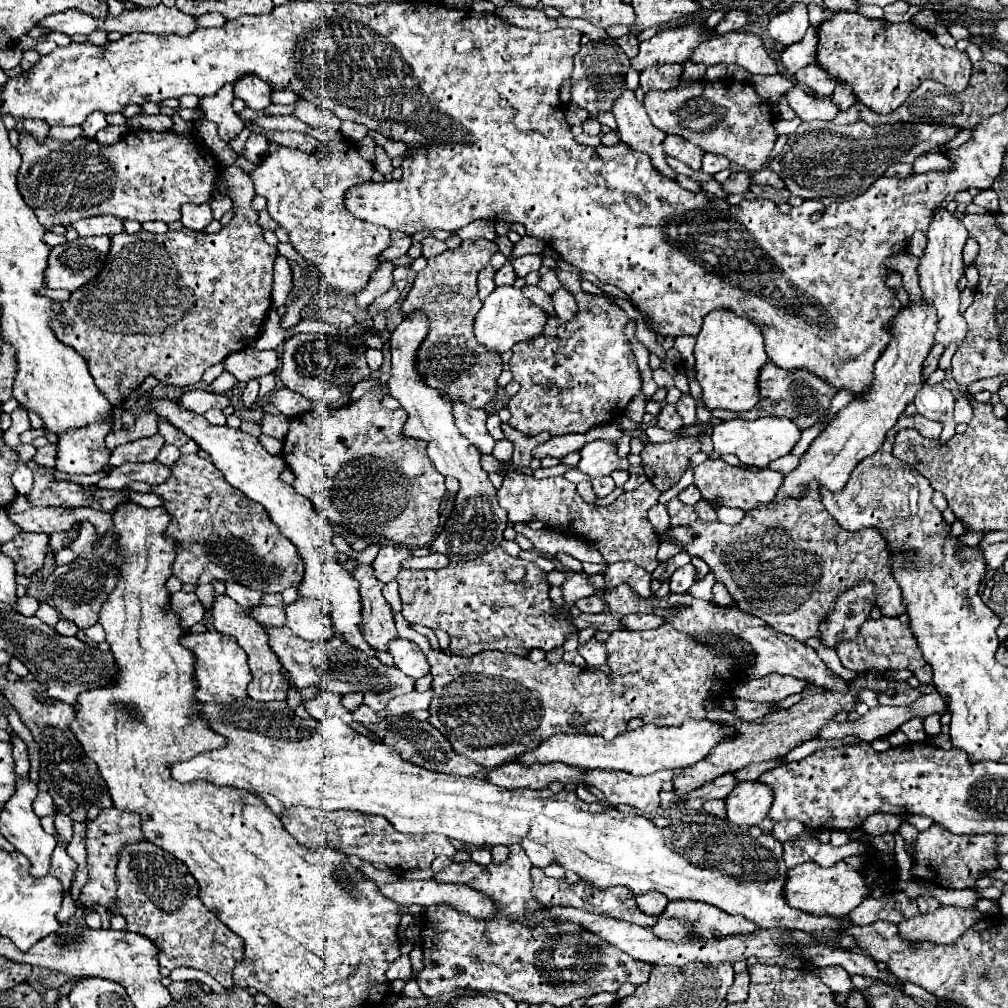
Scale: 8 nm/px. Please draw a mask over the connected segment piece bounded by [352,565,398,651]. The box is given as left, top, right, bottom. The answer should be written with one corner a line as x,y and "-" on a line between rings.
356,565
352,571
354,579
360,583
360,601
362,601
362,635
364,639
380,651
386,651
386,643
396,639
396,627
392,609
382,597
382,583
372,577
372,565

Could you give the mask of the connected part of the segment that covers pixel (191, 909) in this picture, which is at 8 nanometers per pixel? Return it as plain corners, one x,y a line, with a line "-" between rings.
142,841
138,845
130,845
128,849
122,851
122,857
118,861
118,909
114,913
124,915
128,919
126,931
138,931
150,939
158,947
162,947
162,957
160,957
160,967
166,969
176,969
176,967
194,967
210,973
220,985
226,989
234,987
232,981
232,971
234,967
242,961
244,957
244,941
234,935
210,909
204,907
200,901
200,887
196,879
190,875
186,865
172,857
170,853
162,851
150,841

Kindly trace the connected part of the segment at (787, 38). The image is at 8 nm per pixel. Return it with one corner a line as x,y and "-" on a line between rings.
794,3
794,5
790,5
790,9
772,15
772,19
768,23
768,33
776,43
792,45
804,37
808,27
810,27
808,5

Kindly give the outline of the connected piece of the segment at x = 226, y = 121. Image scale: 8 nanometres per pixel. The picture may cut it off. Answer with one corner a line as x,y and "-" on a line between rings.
224,85
216,95
200,99
200,111
204,119
214,121
218,125
222,141
234,139
244,129
244,121
232,109
232,101
234,101
232,85

